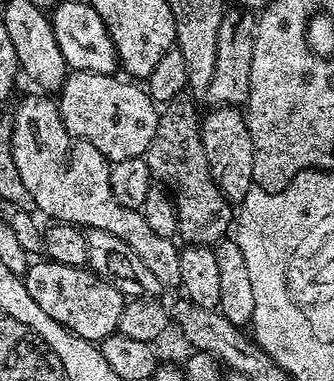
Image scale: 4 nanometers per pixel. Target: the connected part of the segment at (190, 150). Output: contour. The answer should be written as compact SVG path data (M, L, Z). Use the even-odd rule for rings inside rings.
M175 100L161 107L156 136L152 136L152 144L144 157L151 179L165 186L172 199L172 210L174 206L174 214L178 217L177 237L191 246L213 247L231 233L232 203L220 192L210 171L202 143L200 113L186 101Z

